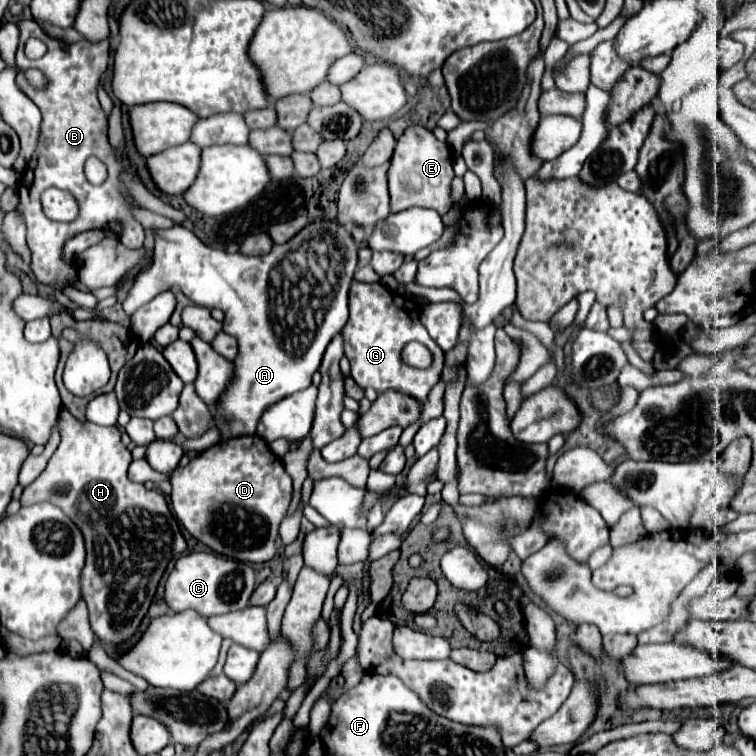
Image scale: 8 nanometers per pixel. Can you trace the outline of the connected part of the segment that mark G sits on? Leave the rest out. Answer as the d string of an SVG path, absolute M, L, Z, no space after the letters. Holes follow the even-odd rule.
M352 281L350 285L350 319L342 329L344 355L352 365L354 381L366 389L374 387L378 393L386 389L398 389L426 403L430 389L436 385L444 367L444 351L430 339L426 327L418 321L420 309L418 303L406 299L394 291L388 291L382 283L360 283ZM408 341L418 341L426 345L432 353L432 364L427 369L416 369L404 363L402 349Z

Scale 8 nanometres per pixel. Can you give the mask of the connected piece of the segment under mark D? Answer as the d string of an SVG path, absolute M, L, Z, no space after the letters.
M248 435L220 441L204 453L200 453L186 467L172 471L170 483L174 513L194 539L202 541L220 555L244 563L264 563L276 555L278 525L284 519L292 499L292 479L286 473L282 461L278 461L278 457L272 455L264 439L260 439L258 435Z

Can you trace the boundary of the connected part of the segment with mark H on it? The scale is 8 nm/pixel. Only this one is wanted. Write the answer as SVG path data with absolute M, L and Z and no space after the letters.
M62 407L58 415L58 431L60 431L58 449L50 457L42 475L24 489L20 503L22 507L42 503L42 501L54 503L82 531L86 541L86 565L80 575L80 587L82 587L82 597L88 605L90 625L92 625L92 631L102 641L120 645L128 641L130 637L134 637L134 633L138 631L140 621L152 603L158 581L170 557L180 555L186 549L186 541L180 533L178 521L170 513L166 497L156 489L148 491L144 485L132 483L126 477L132 455L120 441L118 427L104 427L96 423L82 425L78 419L70 415L66 407Z

